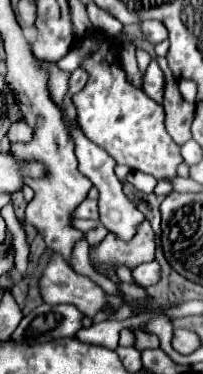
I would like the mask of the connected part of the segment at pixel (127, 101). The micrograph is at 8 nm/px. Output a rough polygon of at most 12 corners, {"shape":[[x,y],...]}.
{"shape":[[119,43],[83,61],[77,123],[117,165],[175,179],[163,107],[133,87]]}

